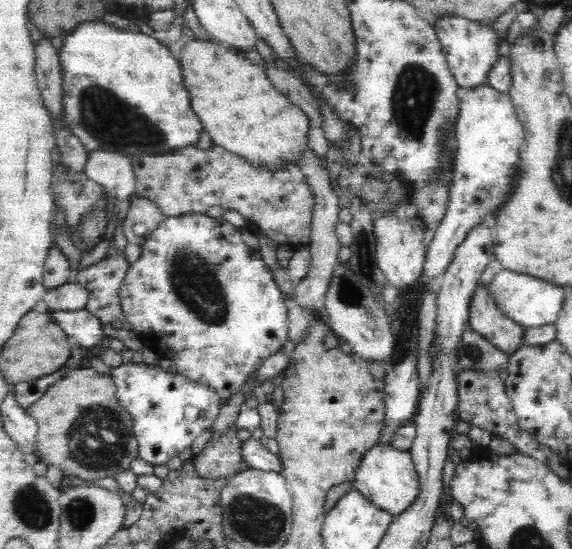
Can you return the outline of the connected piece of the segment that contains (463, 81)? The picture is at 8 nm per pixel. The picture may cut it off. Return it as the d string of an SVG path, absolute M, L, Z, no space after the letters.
M444 17L438 21L436 28L434 29L438 35L442 52L448 61L449 67L457 85L459 86L458 96L463 97L471 88L477 88L485 86L489 80L489 73L493 71L495 64L500 60L499 56L499 45L505 37L501 38L499 33L491 26L484 26L479 24L479 22L472 22L466 19L461 19L461 17Z

